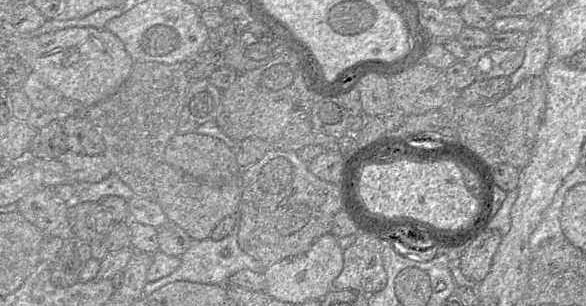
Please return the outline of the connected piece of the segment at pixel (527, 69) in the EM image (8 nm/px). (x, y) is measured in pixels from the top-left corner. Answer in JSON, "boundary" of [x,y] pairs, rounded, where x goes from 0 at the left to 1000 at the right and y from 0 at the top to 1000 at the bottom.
{"boundary":[[[937,52],[908,59],[911,88],[903,108],[901,134],[894,154],[894,193],[889,216],[869,248],[870,288],[882,281],[901,252],[925,245],[939,180]]]}

